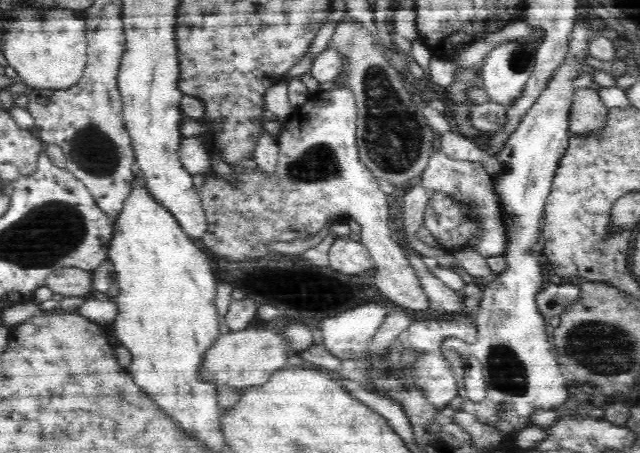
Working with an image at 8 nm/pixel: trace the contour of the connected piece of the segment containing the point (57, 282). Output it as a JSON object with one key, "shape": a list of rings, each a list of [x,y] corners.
{"shape":[[[60,269],[46,278],[46,289],[63,297],[84,296],[92,287],[88,271],[80,269]]]}

